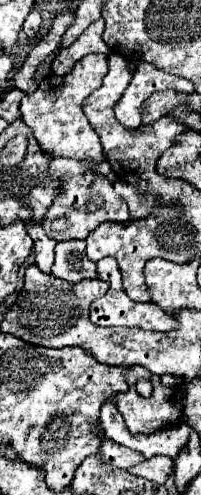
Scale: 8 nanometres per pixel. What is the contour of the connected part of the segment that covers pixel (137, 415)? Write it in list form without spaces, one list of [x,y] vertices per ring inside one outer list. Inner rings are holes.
[[[132,367],[132,369],[128,369],[128,391],[112,395],[112,401],[116,403],[120,415],[126,421],[126,427],[128,427],[128,431],[132,435],[140,435],[140,433],[142,435],[152,435],[152,433],[156,433],[156,431],[160,431],[164,427],[172,427],[172,425],[180,423],[182,417],[184,417],[184,411],[182,411],[184,393],[182,393],[182,389],[178,389],[178,387],[164,387],[160,383],[160,377],[152,375],[144,367]],[[140,377],[150,379],[152,385],[154,385],[154,391],[152,391],[152,395],[148,399],[140,397],[138,391],[136,391],[136,379],[140,379]]]

